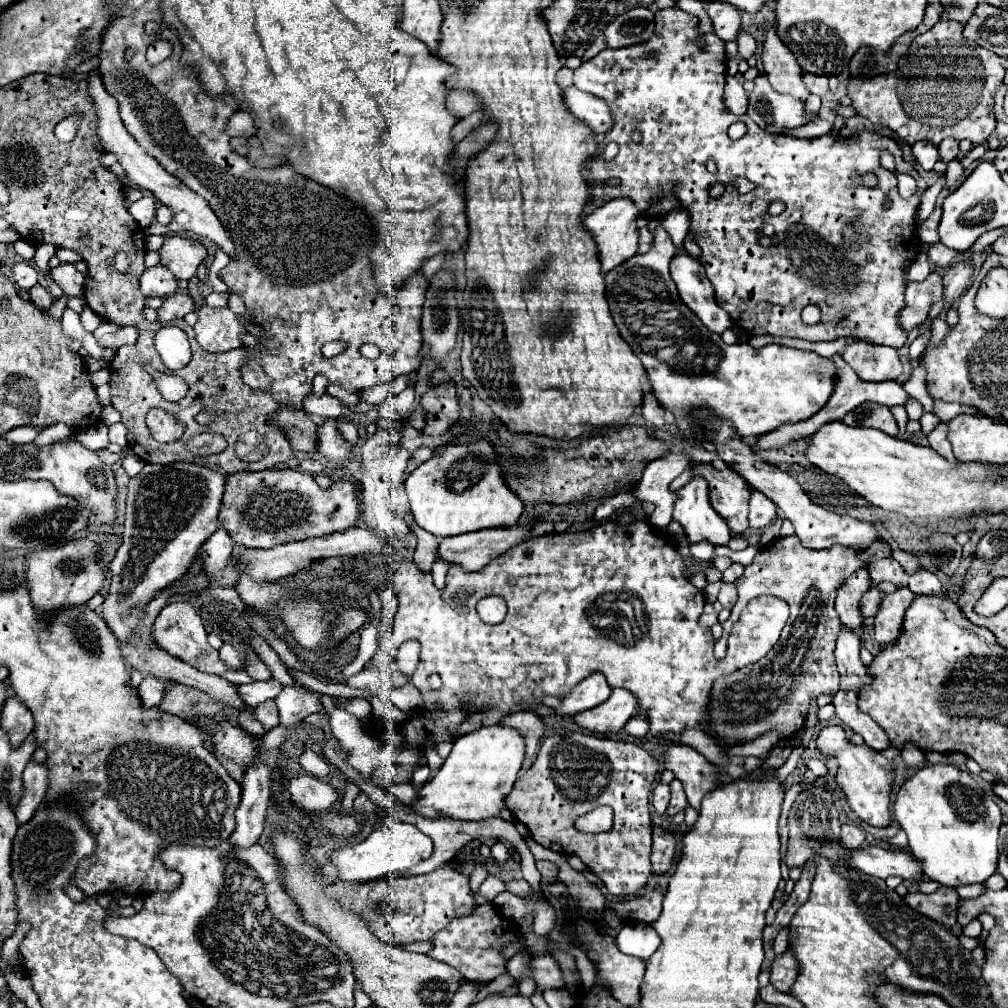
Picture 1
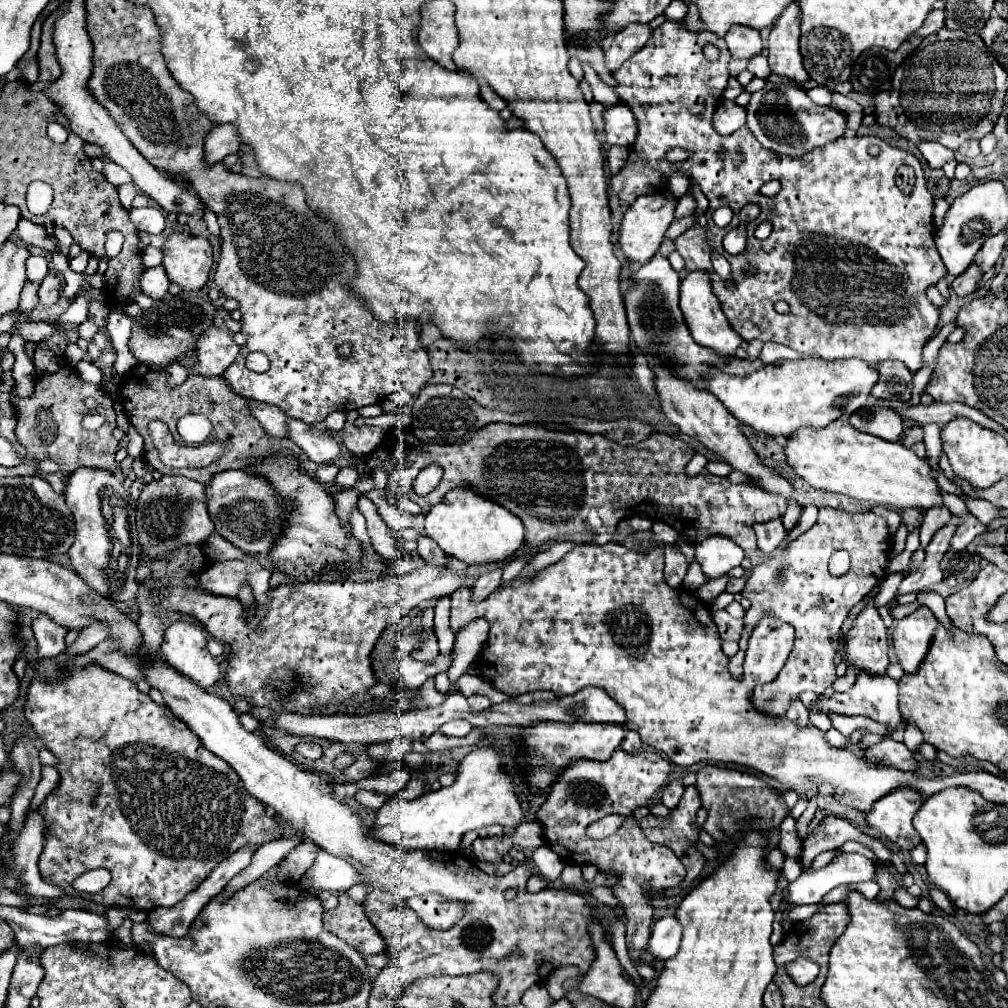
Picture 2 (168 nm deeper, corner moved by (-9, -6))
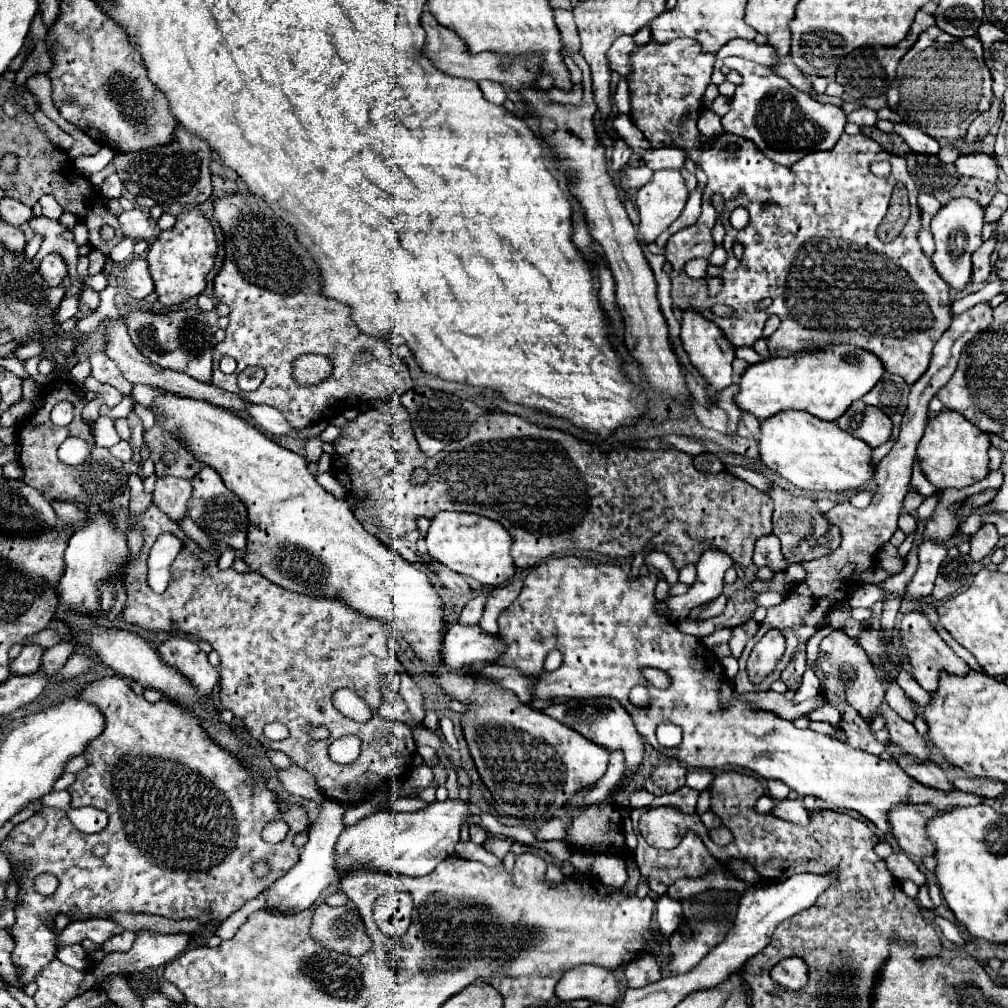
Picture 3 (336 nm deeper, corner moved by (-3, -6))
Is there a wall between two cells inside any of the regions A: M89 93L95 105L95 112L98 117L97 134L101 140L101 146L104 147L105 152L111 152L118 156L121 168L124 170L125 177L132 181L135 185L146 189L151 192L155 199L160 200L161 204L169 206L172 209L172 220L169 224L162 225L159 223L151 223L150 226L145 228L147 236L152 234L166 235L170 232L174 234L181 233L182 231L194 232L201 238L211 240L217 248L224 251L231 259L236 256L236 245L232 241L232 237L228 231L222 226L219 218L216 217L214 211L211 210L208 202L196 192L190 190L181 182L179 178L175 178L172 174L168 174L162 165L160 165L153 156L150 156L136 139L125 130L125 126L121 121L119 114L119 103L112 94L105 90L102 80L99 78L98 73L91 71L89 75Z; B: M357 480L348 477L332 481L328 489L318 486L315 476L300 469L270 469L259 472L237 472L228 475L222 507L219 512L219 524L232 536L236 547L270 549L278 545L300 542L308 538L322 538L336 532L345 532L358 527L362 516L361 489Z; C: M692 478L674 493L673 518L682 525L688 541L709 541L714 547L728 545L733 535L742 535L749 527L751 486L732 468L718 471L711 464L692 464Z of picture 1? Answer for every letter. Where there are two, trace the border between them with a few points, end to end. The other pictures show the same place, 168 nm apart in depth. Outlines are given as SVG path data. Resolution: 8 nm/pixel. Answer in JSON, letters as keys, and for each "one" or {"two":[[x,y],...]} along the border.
{"A":"one","B":"one","C":{"two":[[693,475],[700,474],[707,482],[710,505],[723,519],[732,535]]}}

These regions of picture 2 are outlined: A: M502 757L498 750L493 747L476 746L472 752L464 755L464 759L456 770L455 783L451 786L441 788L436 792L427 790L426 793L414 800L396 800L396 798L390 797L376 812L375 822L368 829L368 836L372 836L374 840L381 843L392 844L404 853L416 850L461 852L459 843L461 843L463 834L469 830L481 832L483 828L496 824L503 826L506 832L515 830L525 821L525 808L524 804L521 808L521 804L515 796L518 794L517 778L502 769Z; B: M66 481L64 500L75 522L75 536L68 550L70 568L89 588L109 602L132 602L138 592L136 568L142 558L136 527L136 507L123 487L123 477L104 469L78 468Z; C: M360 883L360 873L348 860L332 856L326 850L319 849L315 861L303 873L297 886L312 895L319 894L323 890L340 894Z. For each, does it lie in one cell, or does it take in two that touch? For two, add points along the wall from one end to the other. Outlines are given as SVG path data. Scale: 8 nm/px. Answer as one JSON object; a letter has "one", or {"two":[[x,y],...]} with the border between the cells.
{"A":"one","B":"one","C":"one"}

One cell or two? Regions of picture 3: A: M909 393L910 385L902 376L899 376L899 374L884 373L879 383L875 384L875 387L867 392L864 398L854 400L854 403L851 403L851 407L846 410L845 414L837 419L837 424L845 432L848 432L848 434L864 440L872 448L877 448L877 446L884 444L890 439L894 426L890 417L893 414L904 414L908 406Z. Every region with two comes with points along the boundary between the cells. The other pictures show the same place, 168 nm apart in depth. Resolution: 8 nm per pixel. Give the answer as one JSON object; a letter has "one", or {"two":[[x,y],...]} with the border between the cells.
{"A":{"two":[[861,399],[871,405],[876,405],[889,417]]}}

